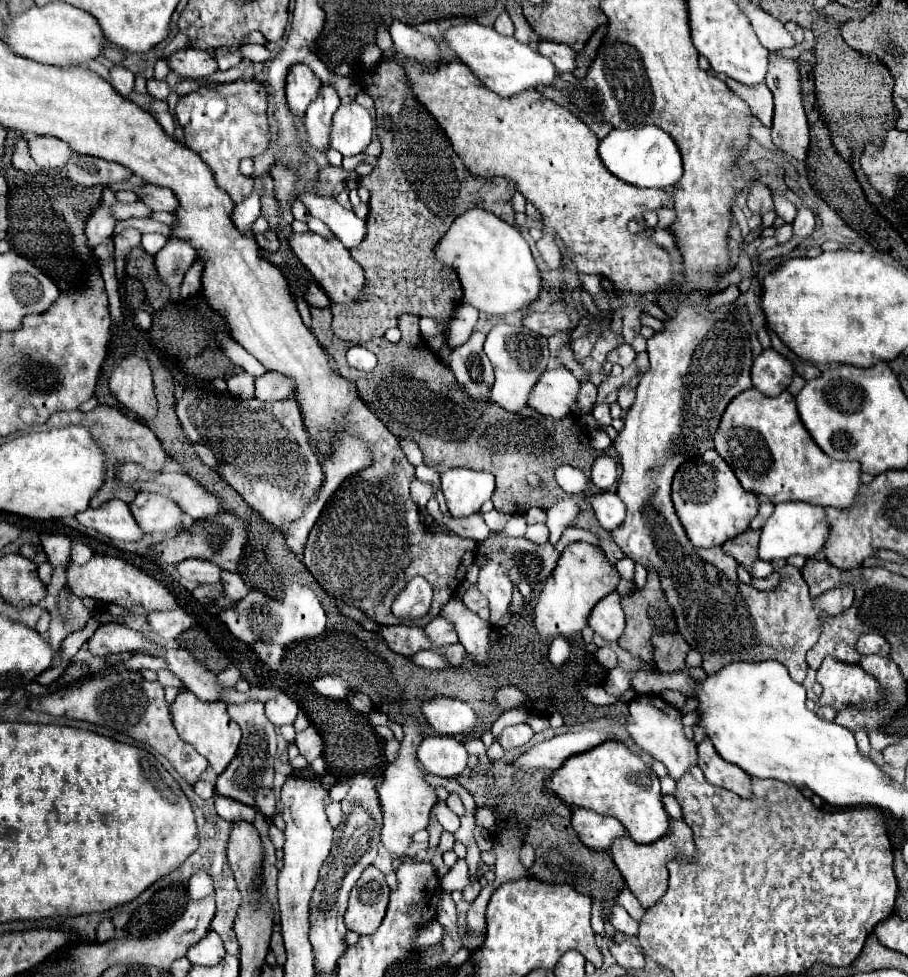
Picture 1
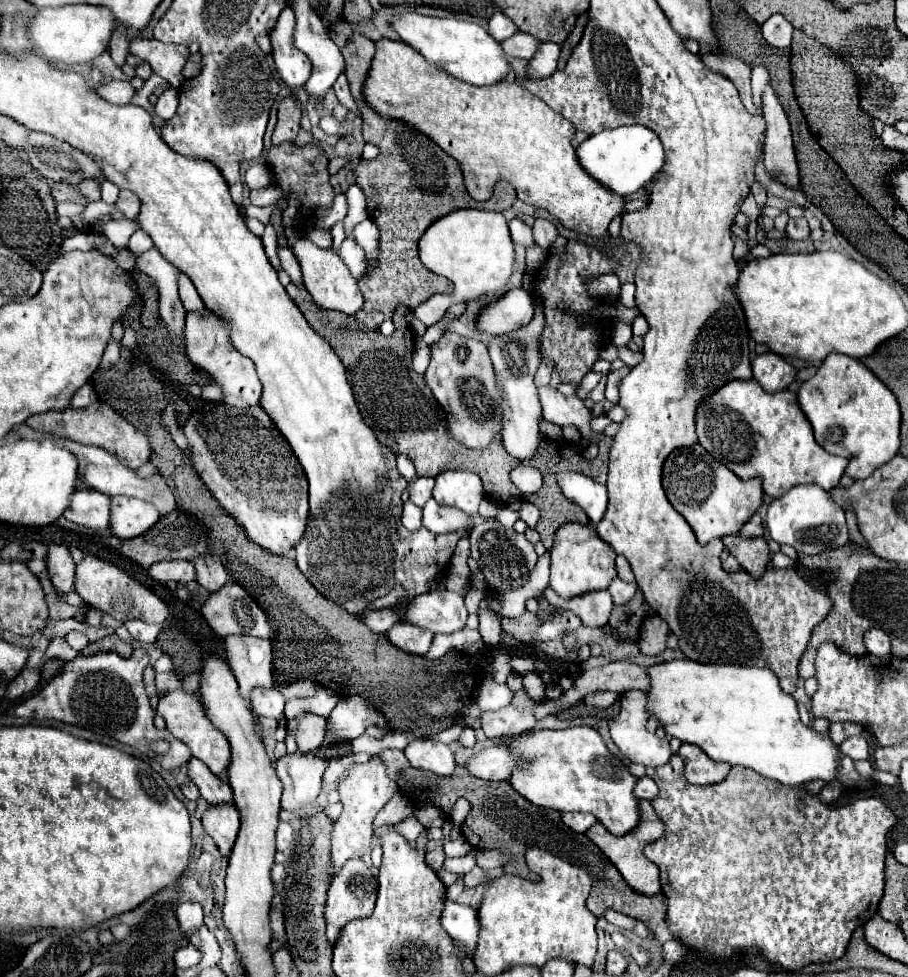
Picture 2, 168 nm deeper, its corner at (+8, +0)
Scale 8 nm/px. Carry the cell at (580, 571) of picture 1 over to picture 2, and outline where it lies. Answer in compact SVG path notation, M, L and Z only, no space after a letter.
M567 523L555 533L555 543L551 547L551 581L549 585L563 597L577 597L595 589L607 589L611 579L617 577L615 571L615 549L597 537L597 531L589 525Z

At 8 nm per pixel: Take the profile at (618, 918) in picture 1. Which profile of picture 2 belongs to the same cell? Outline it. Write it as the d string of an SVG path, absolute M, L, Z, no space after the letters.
M613 909L605 911L603 917L605 917L611 925L615 925L615 927L619 927L619 929L623 929L623 931L631 931L631 929L635 927L635 919L633 919L633 917L629 917L629 915L625 915L625 913L617 913L617 911L613 911Z

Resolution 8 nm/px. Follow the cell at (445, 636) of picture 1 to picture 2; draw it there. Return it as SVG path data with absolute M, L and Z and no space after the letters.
M397 623L397 625L393 625L393 629L389 629L387 639L407 653L425 655L431 647L433 633L425 631L417 625L411 625L411 623Z

